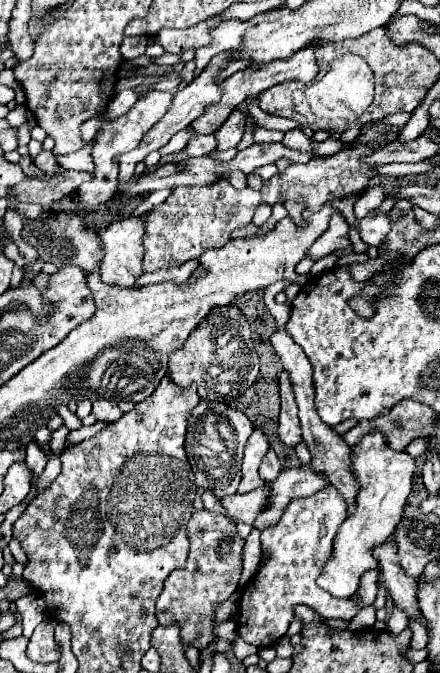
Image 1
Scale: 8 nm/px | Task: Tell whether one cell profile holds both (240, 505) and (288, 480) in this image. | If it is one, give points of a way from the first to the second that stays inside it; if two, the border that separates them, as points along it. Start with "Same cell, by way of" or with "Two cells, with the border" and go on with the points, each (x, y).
Two cells, with the border (253, 525), (256, 518), (266, 510), (271, 500), (272, 489), (269, 487), (269, 483)

